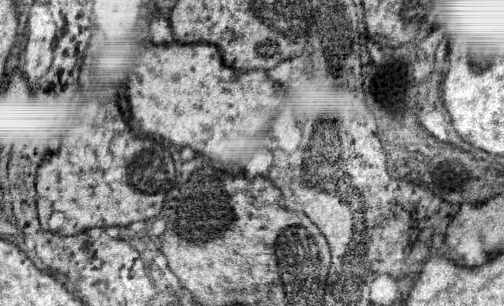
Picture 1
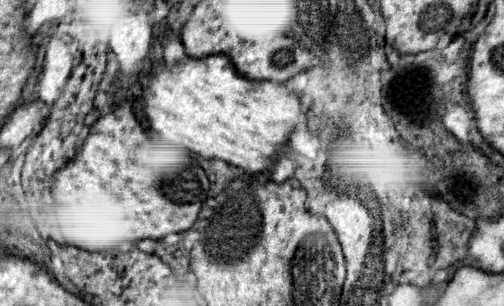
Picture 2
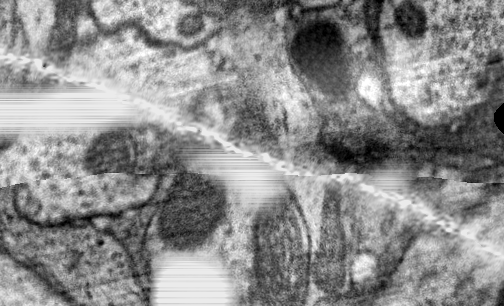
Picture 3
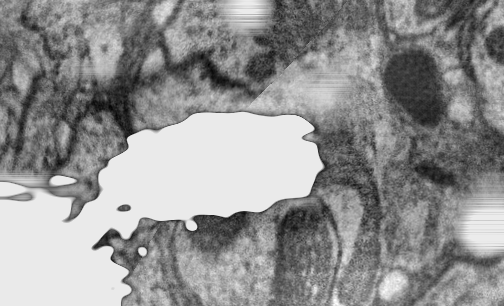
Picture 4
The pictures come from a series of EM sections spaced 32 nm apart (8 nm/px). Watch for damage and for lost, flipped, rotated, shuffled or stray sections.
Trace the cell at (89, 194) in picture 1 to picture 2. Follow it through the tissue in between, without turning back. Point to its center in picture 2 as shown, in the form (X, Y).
(124, 190)

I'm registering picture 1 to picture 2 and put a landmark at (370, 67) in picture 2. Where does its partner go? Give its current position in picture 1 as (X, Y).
(352, 60)

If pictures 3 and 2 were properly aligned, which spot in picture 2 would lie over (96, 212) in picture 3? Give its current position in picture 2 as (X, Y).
(143, 237)

